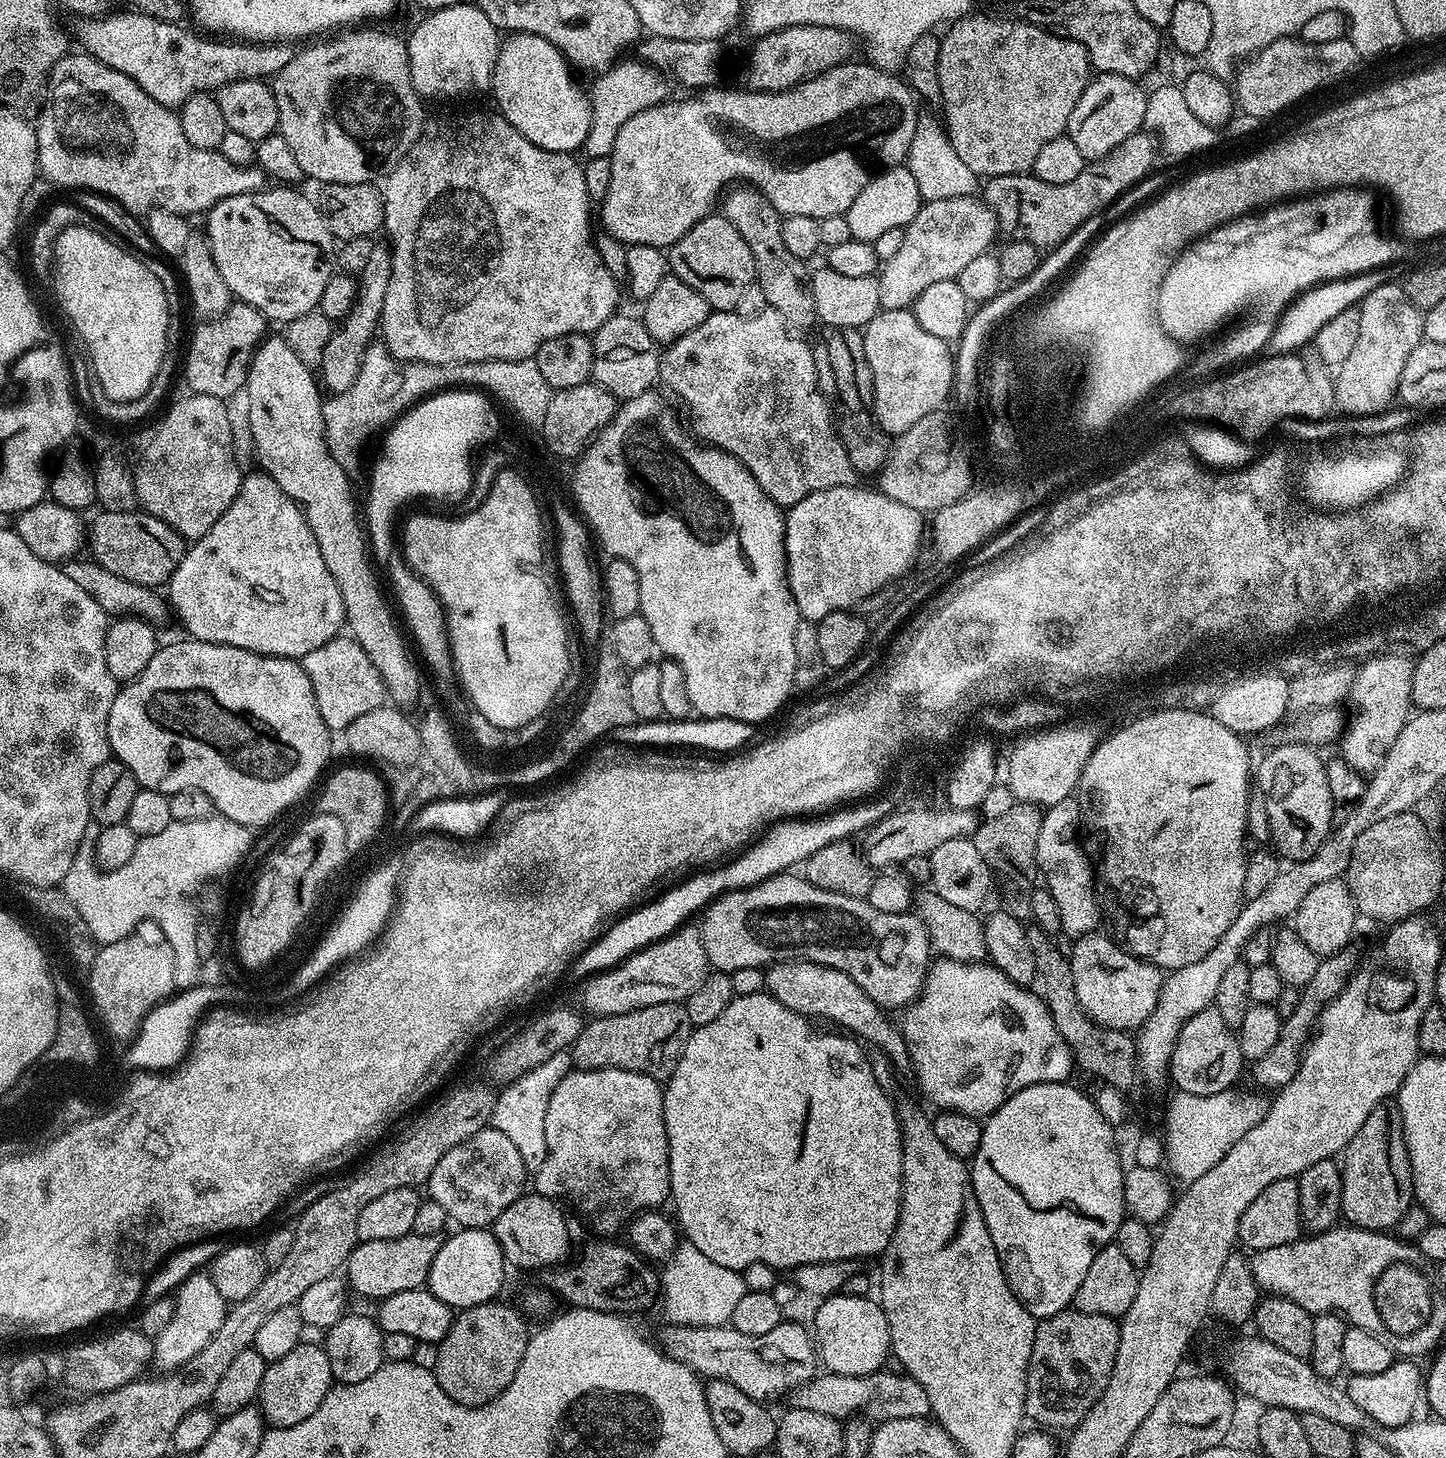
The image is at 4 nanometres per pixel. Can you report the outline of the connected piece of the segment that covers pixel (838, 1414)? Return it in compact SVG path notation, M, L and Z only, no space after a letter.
M885 1370L871 1372L865 1376L847 1376L837 1372L827 1374L817 1374L799 1389L799 1403L810 1410L818 1410L818 1414L826 1414L841 1422L847 1421L851 1417L859 1414L872 1422L883 1422L885 1420L897 1420L898 1418L918 1418L925 1419L931 1413L930 1398L926 1398L926 1390L913 1376L904 1372L892 1373Z

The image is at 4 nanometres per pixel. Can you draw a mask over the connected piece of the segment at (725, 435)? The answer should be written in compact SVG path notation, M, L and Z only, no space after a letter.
M767 306L761 307L761 309L761 312L756 312L753 316L739 316L741 313L736 310L731 312L709 311L706 322L702 322L702 326L694 326L694 330L682 334L663 349L660 357L659 383L665 384L684 403L684 408L688 411L689 425L687 424L687 427L697 441L733 456L752 475L754 482L758 482L760 489L775 504L780 505L781 509L787 510L792 505L802 502L802 498L806 498L815 492L830 490L836 486L851 485L855 481L852 479L857 479L858 473L852 467L850 458L847 456L847 450L844 449L843 442L840 440L840 434L834 420L832 424L832 412L828 409L829 397L819 390L818 373L815 370L814 354L812 353L813 345L809 342L807 344L796 333L799 331L793 327L788 319L782 314L778 314L778 310Z

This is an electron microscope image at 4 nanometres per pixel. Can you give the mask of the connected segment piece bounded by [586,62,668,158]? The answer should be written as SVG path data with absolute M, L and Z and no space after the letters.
M640 62L635 63L620 64L617 68L615 66L609 67L597 79L601 80L593 88L590 88L592 129L588 135L586 148L587 151L592 151L591 155L593 157L611 157L612 147L621 126L630 122L640 112L645 112L646 109L653 108L654 105L661 103L667 97L664 95L667 94L668 88L659 80L661 77L651 67Z

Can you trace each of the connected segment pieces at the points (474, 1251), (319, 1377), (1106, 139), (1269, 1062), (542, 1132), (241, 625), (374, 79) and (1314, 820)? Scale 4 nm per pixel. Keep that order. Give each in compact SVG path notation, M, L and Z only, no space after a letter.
M461 1227L449 1240L445 1239L438 1254L434 1254L426 1288L453 1310L463 1310L484 1304L487 1300L495 1300L501 1295L499 1292L504 1284L504 1268L504 1255L487 1227Z
M302 1342L286 1358L278 1358L269 1363L266 1374L262 1378L262 1386L258 1404L264 1413L265 1421L274 1428L293 1428L298 1422L306 1422L318 1406L322 1406L322 1398L334 1387L330 1358L326 1358L326 1350L319 1343Z
M1102 72L1089 79L1086 90L1082 90L1082 98L1078 98L1078 102L1070 114L1066 129L1067 136L1078 145L1084 161L1105 160L1107 156L1111 156L1114 149L1122 146L1122 142L1126 142L1126 138L1130 138L1135 132L1141 131L1145 127L1144 115L1148 105L1148 92L1140 89L1140 86L1129 76L1123 76L1117 72Z
M1351 951L1335 952L1332 956L1325 956L1320 961L1318 970L1314 970L1314 978L1300 993L1298 1006L1294 1006L1294 1014L1283 1017L1278 1034L1278 1042L1274 1042L1272 1049L1262 1058L1258 1058L1251 1065L1252 1076L1264 1088L1279 1090L1290 1082L1298 1066L1302 1049L1313 1031L1314 1025L1320 1018L1320 1011L1326 1007L1336 995L1344 989L1344 983L1354 971L1354 959L1352 960Z
M565 1050L546 1058L538 1066L527 1069L515 1077L513 1084L508 1085L504 1093L496 1097L496 1106L492 1111L491 1127L506 1134L518 1148L529 1169L539 1170L544 1164L548 1151L546 1150L546 1106L550 1094L562 1082L562 1078L573 1067L571 1051Z
M255 471L249 476L247 473L241 479L238 494L234 498L234 502L230 502L226 514L222 514L222 518L218 518L218 522L214 522L214 526L210 526L210 530L205 536L191 541L182 562L178 562L174 574L167 582L166 600L171 611L172 608L176 611L181 626L188 631L185 633L193 640L201 640L204 644L229 644L230 647L250 650L263 656L282 656L286 660L299 661L306 654L310 654L310 650L318 650L318 646L330 642L341 631L342 625L345 623L342 594L338 590L330 570L326 570L326 562L322 562L322 550L318 550L318 542L300 507L284 493L282 486L278 486L278 482L274 482L274 478L270 478L267 472Z
M354 30L350 36L344 36L338 40L332 41L330 44L318 44L314 48L308 48L302 52L297 51L293 55L290 62L286 62L286 66L282 66L282 70L275 76L271 81L270 87L274 98L278 102L278 131L282 138L286 138L286 142L290 145L292 152L298 158L298 166L302 166L305 177L310 181L312 180L321 180L321 185L327 186L329 184L376 184L377 182L383 181L385 178L395 170L398 165L400 165L404 160L408 159L413 148L420 143L422 137L426 132L426 123L424 124L424 105L425 101L416 92L414 88L414 83L411 82L410 74L410 62L408 61L408 52L407 52L407 43L403 39L398 40L394 36L390 36L386 32L356 32L360 30Z
M1284 744L1264 761L1259 761L1254 780L1265 795L1266 813L1272 831L1271 843L1281 857L1289 861L1308 860L1316 855L1328 833L1333 830L1331 818L1334 801L1326 782L1326 764L1304 744Z

